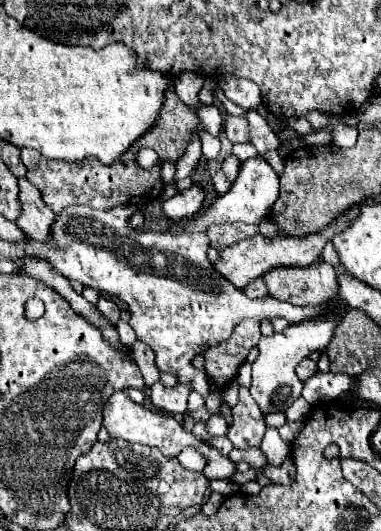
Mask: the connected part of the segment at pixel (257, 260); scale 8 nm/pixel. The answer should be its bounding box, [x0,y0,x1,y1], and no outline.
[214,208,356,290]

